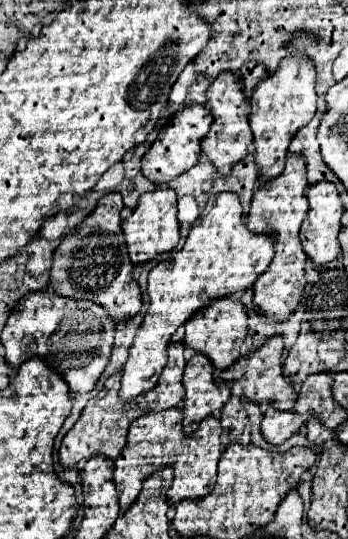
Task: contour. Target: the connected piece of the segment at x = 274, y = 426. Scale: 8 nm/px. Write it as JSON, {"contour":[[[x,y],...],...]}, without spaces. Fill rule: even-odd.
{"contour":[[[269,404],[265,418],[261,422],[261,432],[265,436],[267,442],[271,444],[281,444],[285,442],[291,434],[297,432],[297,412],[289,410],[289,412],[277,412],[273,408],[273,404]]]}

